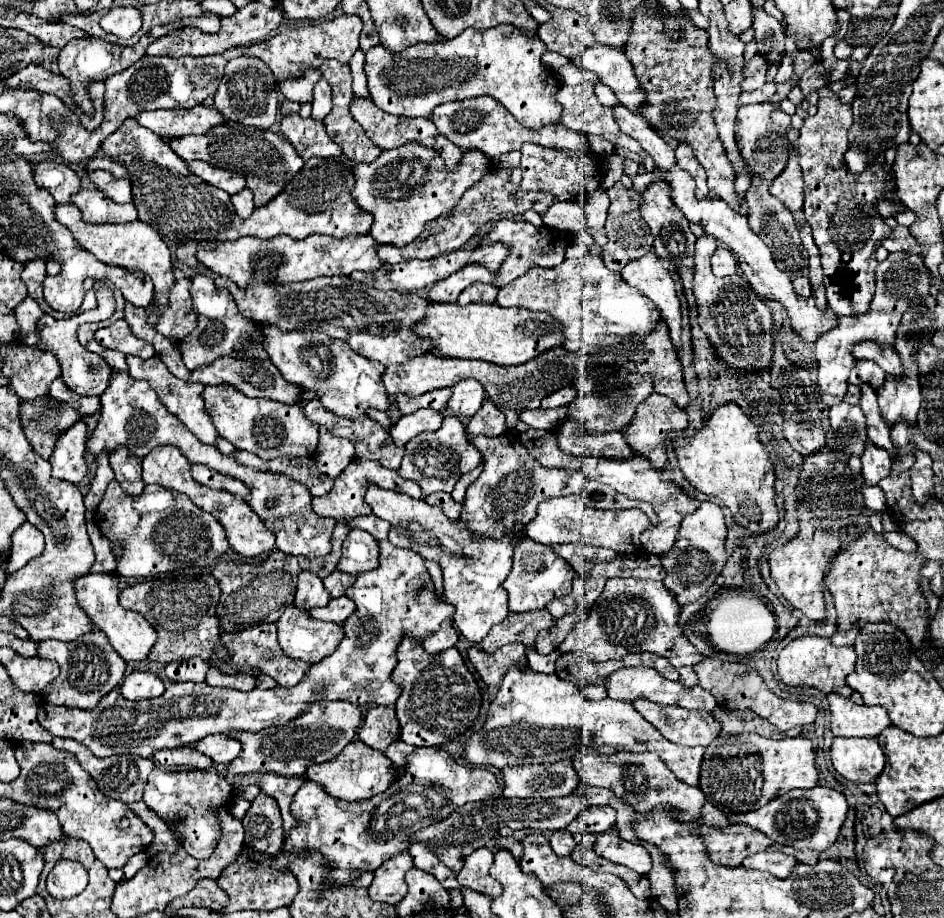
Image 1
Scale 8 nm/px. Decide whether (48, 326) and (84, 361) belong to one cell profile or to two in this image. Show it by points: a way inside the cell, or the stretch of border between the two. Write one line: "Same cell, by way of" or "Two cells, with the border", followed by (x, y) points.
Same cell, by way of (65, 342)

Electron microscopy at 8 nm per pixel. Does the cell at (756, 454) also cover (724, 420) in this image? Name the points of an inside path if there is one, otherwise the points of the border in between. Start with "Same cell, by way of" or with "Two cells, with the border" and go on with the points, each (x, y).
Same cell, by way of (739, 437)

